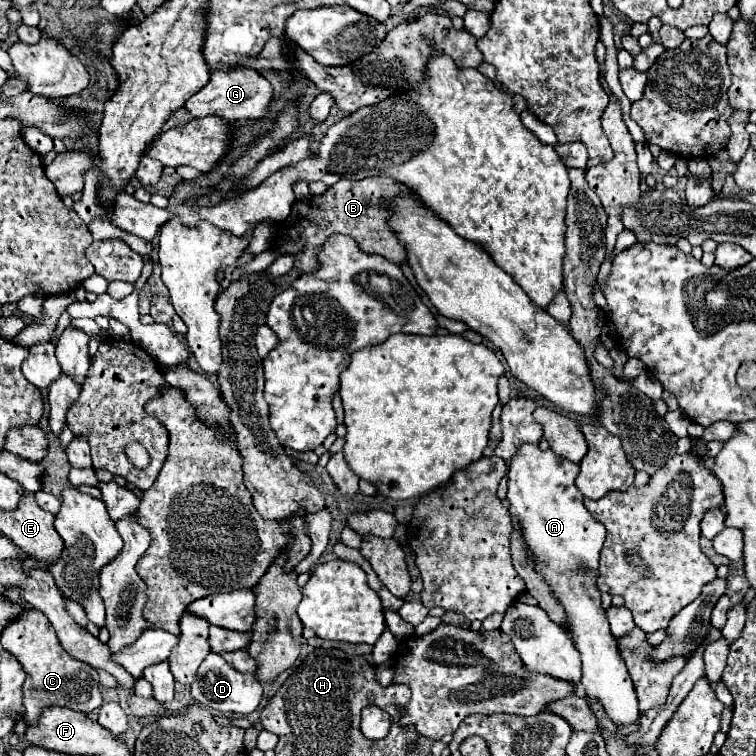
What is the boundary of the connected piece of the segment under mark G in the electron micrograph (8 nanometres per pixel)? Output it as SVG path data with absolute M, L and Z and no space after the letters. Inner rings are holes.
M236 68L236 72L212 72L210 82L192 98L188 98L184 106L196 118L220 116L224 120L234 122L246 118L264 118L270 100L272 100L272 84L258 70Z

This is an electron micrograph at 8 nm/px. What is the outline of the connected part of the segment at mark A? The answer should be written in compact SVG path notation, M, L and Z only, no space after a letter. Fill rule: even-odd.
M526 444L516 452L516 456L510 462L508 470L508 502L510 502L510 516L518 520L522 538L528 548L528 556L532 558L532 568L546 580L556 600L566 610L568 620L568 632L572 634L572 640L582 656L582 686L586 690L586 698L590 702L598 702L606 716L616 726L632 726L640 718L638 710L638 698L632 684L632 678L628 674L628 668L618 652L618 642L610 632L610 624L606 618L606 610L602 608L600 590L596 586L598 582L598 554L606 540L606 528L604 524L598 524L598 520L592 520L592 514L584 506L584 496L574 486L574 480L578 476L578 464L556 456L552 450L542 452L538 446Z

